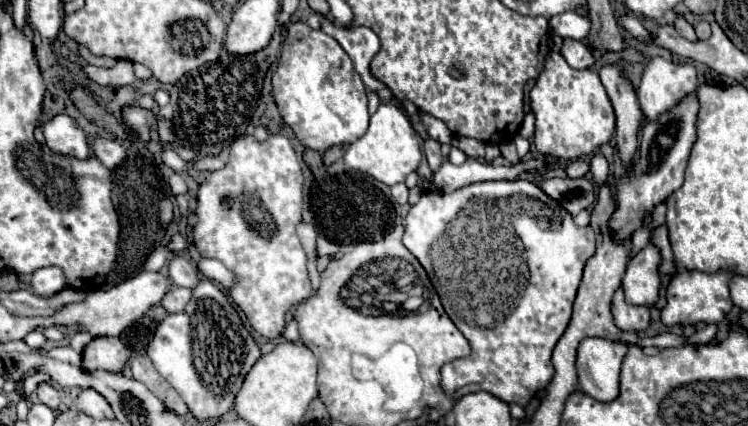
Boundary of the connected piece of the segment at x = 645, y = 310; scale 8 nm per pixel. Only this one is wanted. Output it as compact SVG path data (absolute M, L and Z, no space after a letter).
M617 289L613 295L613 317L615 325L623 331L643 331L649 325L649 307L625 303L623 291Z

